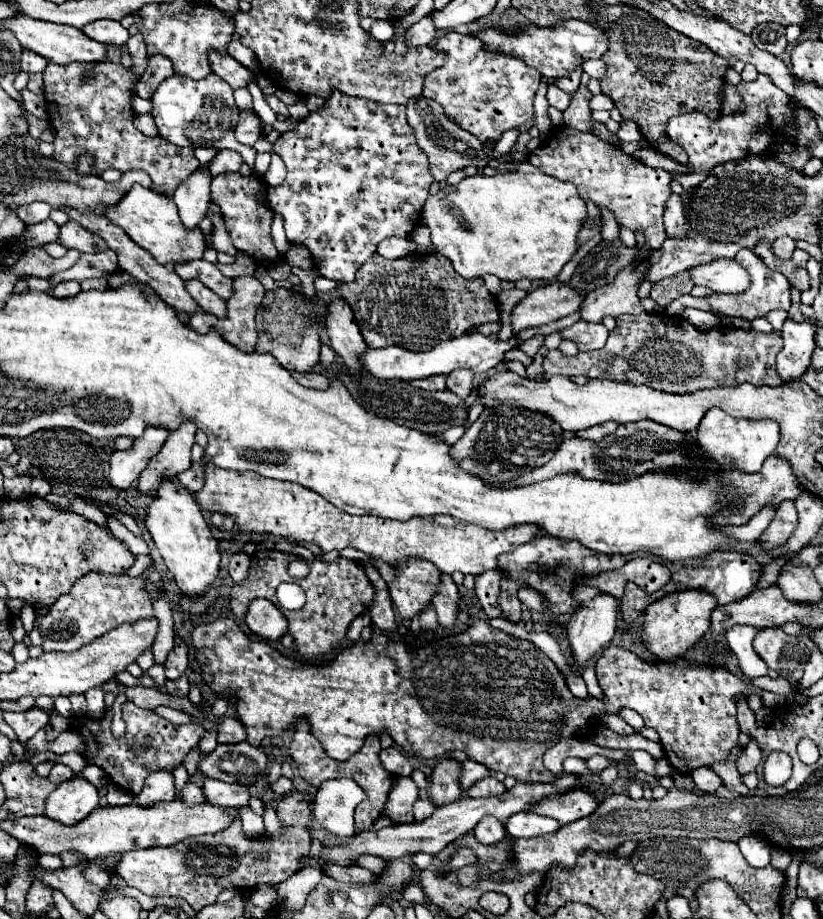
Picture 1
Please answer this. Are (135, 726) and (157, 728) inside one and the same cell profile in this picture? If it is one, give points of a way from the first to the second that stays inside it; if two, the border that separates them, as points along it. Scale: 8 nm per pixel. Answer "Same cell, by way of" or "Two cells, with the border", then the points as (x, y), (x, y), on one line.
Same cell, by way of (141, 720)

